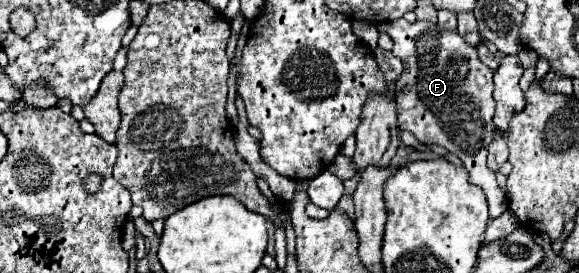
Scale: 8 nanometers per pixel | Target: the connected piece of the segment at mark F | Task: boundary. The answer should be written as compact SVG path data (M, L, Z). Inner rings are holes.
M404 18L378 28L390 34L394 40L392 54L404 64L404 72L396 80L398 128L412 132L420 144L438 144L456 154L470 172L470 182L484 190L490 218L498 218L508 208L508 202L496 182L496 172L486 166L486 146L492 140L492 116L496 106L492 98L492 70L480 62L476 48L470 48L456 30L440 30L432 22L408 24Z

